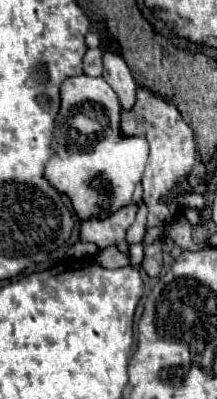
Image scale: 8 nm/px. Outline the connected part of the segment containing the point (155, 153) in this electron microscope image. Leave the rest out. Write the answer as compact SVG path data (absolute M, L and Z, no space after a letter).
M137 87L137 101L131 109L121 111L121 131L125 135L145 135L149 141L149 161L143 173L143 201L149 207L149 221L147 225L159 225L159 223L171 223L177 215L179 209L175 205L165 205L159 203L159 197L163 193L171 195L173 185L181 179L187 177L193 161L195 161L195 137L191 127L183 121L179 115L177 107L163 99L161 95L153 93L151 89Z

